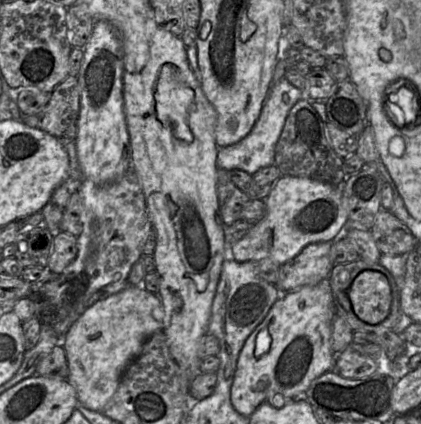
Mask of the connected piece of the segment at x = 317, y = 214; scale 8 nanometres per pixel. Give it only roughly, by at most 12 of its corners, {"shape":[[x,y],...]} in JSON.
{"shape":[[282,175],[229,253],[280,265],[349,221],[342,187]]}

